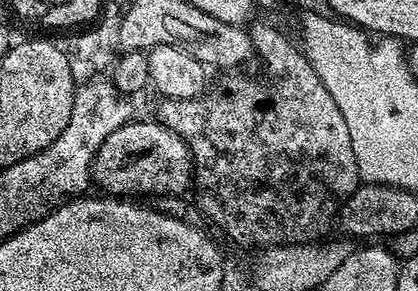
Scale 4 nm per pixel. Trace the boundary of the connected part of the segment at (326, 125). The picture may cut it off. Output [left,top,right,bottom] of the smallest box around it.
[158,22,361,248]

